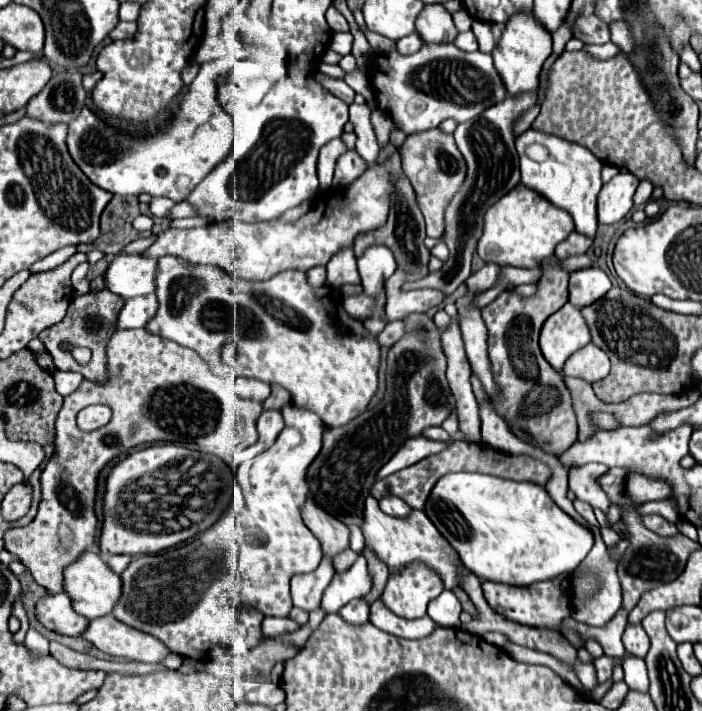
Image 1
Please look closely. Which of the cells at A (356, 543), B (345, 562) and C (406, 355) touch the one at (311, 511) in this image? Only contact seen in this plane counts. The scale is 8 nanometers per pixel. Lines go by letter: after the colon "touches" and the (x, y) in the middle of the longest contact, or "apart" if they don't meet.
A: touches (349, 536)
B: touches (339, 552)
C: touches (328, 511)

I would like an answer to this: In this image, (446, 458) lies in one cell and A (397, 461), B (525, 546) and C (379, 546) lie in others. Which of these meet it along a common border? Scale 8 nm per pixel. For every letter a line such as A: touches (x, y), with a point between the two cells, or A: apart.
A: touches (414, 463)
B: touches (481, 473)
C: touches (393, 515)

